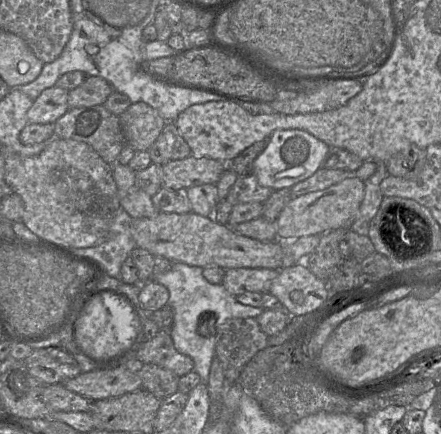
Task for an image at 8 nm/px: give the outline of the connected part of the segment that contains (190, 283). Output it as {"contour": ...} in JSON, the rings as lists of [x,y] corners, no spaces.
{"contour":[[[173,262],[168,271],[153,276],[152,280],[165,286],[169,291],[167,304],[174,309],[174,323],[168,332],[175,348],[192,358],[193,370],[200,376],[201,383],[207,384],[215,356],[218,326],[232,318],[257,318],[264,308],[241,304],[222,285],[208,282],[202,271],[201,267]]]}

